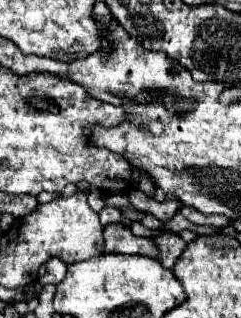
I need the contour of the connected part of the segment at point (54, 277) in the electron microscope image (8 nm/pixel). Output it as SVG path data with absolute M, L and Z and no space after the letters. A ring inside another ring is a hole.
M51 257L45 265L40 268L39 281L45 285L45 283L61 283L63 277L65 277L65 271L67 271L67 265L65 261L61 261L61 257Z

